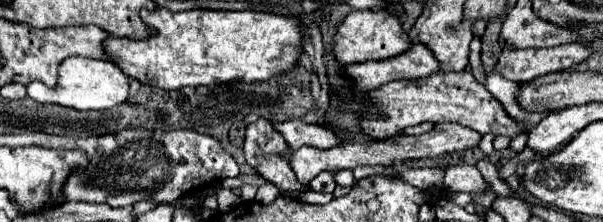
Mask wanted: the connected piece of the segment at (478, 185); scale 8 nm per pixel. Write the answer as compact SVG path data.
M448 166L444 170L444 188L450 192L482 192L484 178L476 166Z

